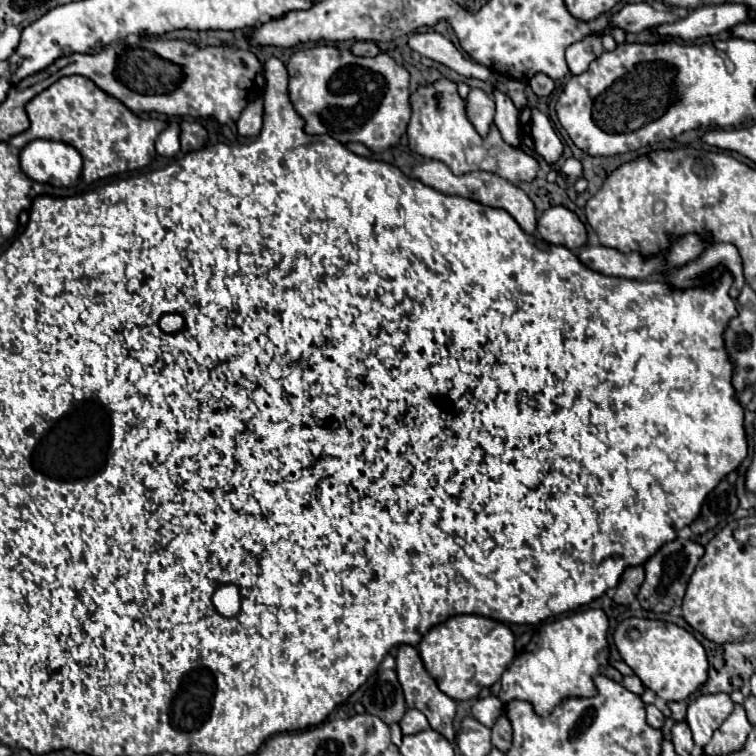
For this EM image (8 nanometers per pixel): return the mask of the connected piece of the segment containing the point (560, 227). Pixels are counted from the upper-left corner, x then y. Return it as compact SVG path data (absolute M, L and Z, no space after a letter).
M551 207L543 211L538 219L537 232L543 241L563 245L573 253L587 243L585 225L573 211L565 207Z

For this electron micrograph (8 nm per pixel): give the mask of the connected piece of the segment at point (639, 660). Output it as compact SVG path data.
M631 617L617 625L613 639L623 661L635 671L643 685L665 701L683 701L707 681L709 661L703 645L675 623Z

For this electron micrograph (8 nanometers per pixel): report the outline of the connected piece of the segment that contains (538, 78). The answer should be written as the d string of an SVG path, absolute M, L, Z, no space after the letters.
M537 73L537 75L529 81L529 87L533 89L533 93L535 93L537 97L547 97L547 95L553 91L555 83L553 83L551 77L547 77L547 75L543 75L543 73Z

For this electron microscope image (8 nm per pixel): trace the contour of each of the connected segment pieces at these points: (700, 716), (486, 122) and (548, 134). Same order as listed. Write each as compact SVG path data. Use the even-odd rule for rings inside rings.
M727 693L701 695L693 699L687 707L687 723L693 731L695 745L705 747L711 741L713 731L727 719L735 703Z
M473 87L469 91L467 99L465 99L465 113L467 113L467 119L471 121L471 125L475 127L475 131L481 137L485 137L489 133L491 123L493 123L495 103L493 103L493 99L485 91Z
M525 107L525 109L529 109L529 125L531 125L531 139L533 139L533 143L535 143L535 153L537 153L539 157L543 157L549 165L557 163L559 157L561 157L561 141L559 141L559 137L555 135L555 131L553 131L549 119L547 119L539 109L535 109L535 107Z

